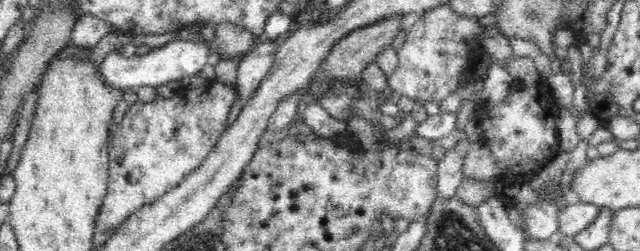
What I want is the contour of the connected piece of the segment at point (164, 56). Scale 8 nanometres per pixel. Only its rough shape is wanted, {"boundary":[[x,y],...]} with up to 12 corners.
{"boundary":[[176,40],[145,56],[113,50],[98,67],[111,88],[158,86],[212,61],[204,42]]}

